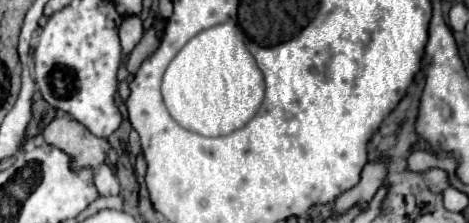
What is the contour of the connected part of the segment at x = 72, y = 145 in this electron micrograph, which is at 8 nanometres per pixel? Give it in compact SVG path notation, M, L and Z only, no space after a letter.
M59 114L43 130L43 138L47 144L67 152L67 156L71 158L71 168L75 172L83 168L97 168L99 164L103 164L109 150L107 140L93 136L69 114Z

